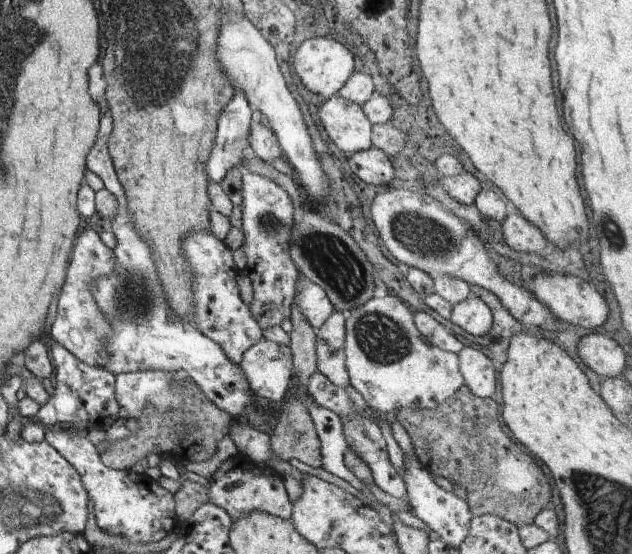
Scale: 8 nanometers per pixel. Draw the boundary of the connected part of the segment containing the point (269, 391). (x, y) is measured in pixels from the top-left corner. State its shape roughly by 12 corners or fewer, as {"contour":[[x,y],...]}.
{"contour":[[264,338],[239,365],[260,400],[288,395],[289,345]]}

